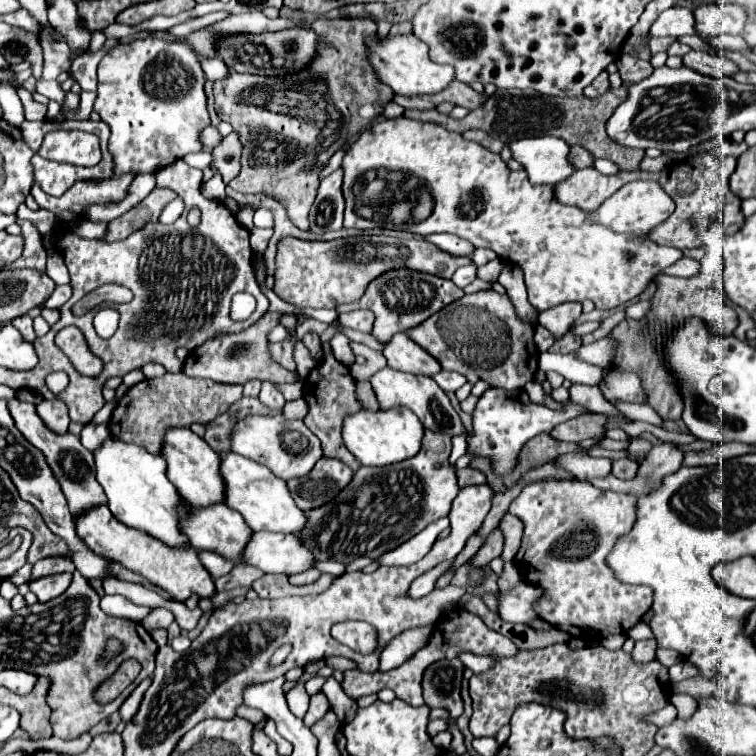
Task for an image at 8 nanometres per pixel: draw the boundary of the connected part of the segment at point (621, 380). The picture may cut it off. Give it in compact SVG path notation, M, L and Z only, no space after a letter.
M607 372L605 380L601 382L601 390L609 402L613 400L627 400L627 402L643 402L643 388L641 380L629 372Z

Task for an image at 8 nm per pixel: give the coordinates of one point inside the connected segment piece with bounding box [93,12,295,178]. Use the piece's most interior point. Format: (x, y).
(151, 93)

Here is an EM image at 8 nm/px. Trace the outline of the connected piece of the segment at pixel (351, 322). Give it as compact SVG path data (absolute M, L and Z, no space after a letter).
M353 310L347 314L339 314L339 322L359 332L369 332L373 326L373 312L371 310Z

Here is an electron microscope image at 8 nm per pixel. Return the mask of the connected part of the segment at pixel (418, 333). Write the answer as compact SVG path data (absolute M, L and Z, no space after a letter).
M479 290L475 294L465 294L461 300L445 306L423 324L415 326L413 330L407 330L407 336L421 348L425 348L429 354L433 354L441 362L443 370L455 370L463 374L471 384L475 384L477 380L487 380L495 388L519 390L529 380L533 380L533 374L537 370L539 352L533 342L533 332L533 324L521 322L517 318L507 294L497 294L495 290Z

